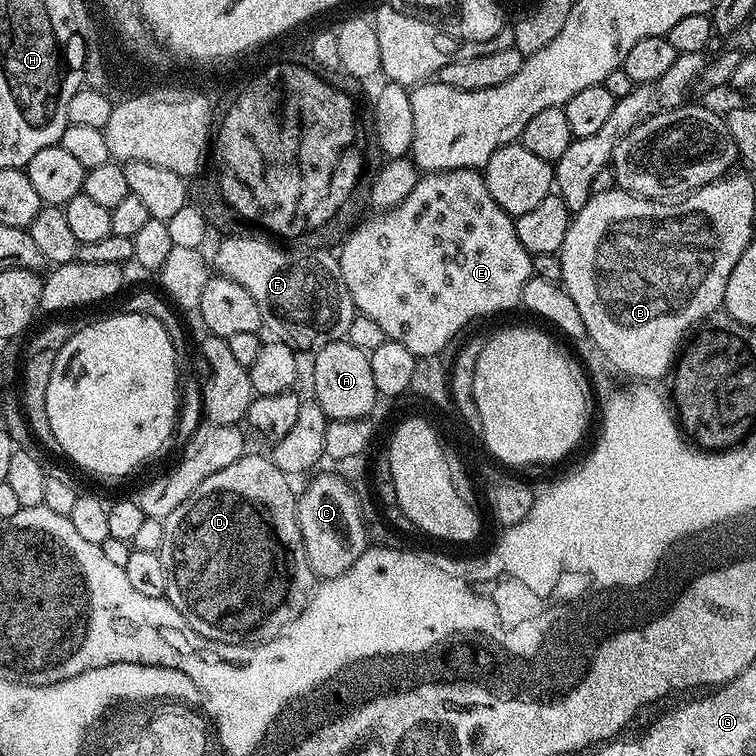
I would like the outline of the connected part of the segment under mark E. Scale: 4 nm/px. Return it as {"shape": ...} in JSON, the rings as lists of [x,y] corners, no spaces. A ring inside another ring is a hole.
{"shape":[[[463,168],[462,170],[450,170],[449,172],[430,172],[421,175],[419,182],[414,186],[414,190],[410,190],[410,194],[406,194],[406,198],[398,206],[389,208],[387,210],[377,211],[376,216],[372,216],[367,220],[367,218],[361,219],[357,223],[356,227],[344,237],[342,243],[338,248],[338,259],[340,262],[340,269],[342,270],[342,278],[346,282],[346,290],[350,290],[350,298],[356,303],[356,311],[361,316],[373,319],[374,322],[378,324],[385,332],[387,339],[393,340],[394,342],[402,342],[402,346],[406,346],[406,350],[413,352],[416,357],[424,356],[440,356],[443,353],[443,348],[459,334],[460,328],[467,326],[471,320],[476,320],[479,316],[492,316],[495,312],[508,312],[511,308],[519,309],[521,307],[520,299],[522,298],[522,290],[526,286],[526,282],[532,279],[532,253],[526,250],[526,246],[522,246],[522,242],[518,242],[518,234],[516,233],[516,221],[513,217],[506,214],[506,210],[502,210],[502,206],[498,206],[498,202],[494,202],[494,198],[490,198],[490,190],[486,190],[486,182],[484,181],[483,175],[475,168]]]}

